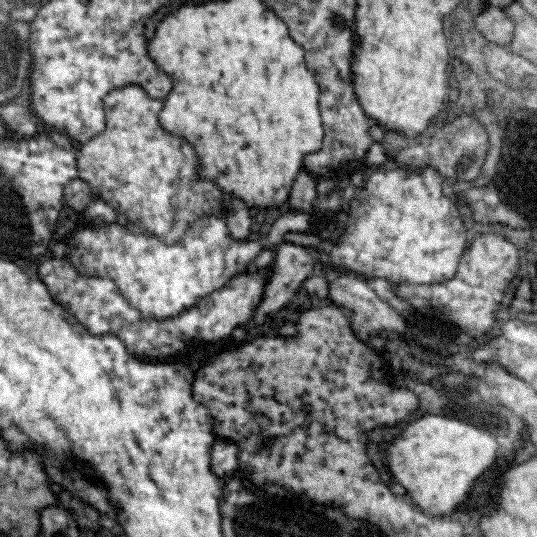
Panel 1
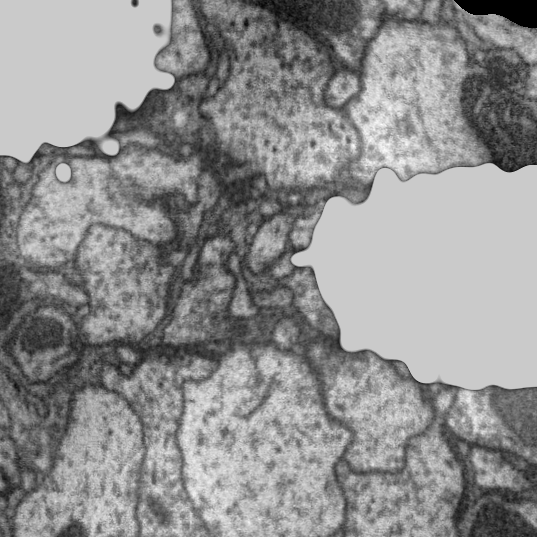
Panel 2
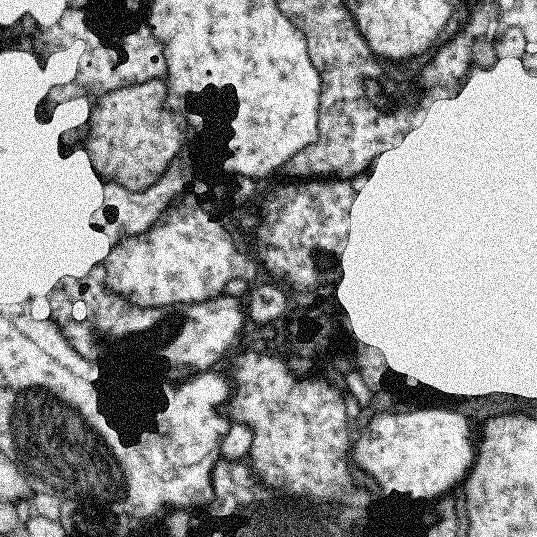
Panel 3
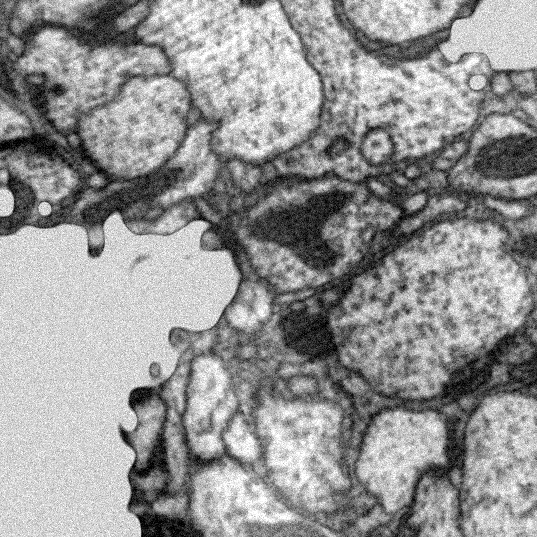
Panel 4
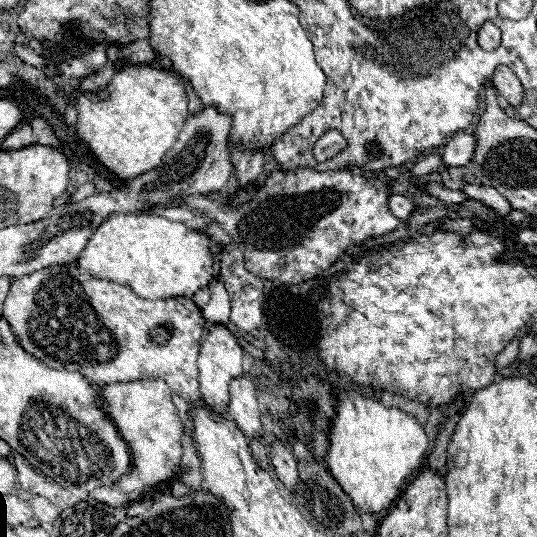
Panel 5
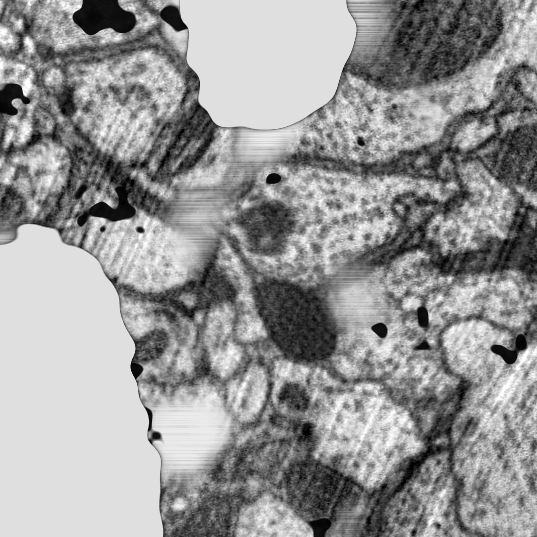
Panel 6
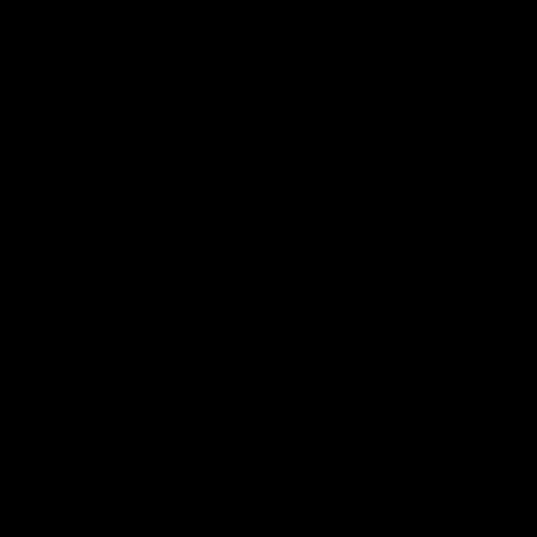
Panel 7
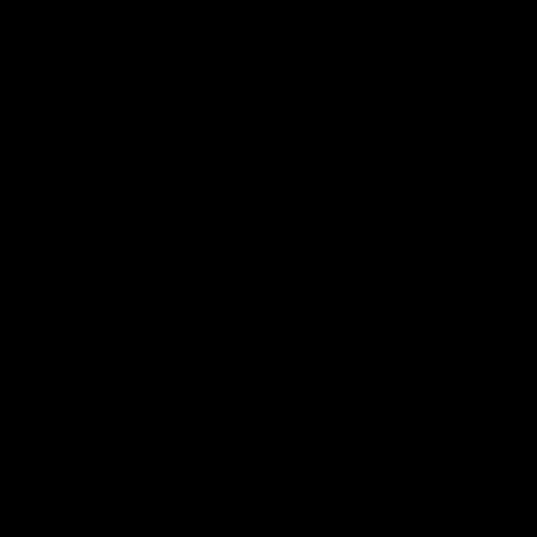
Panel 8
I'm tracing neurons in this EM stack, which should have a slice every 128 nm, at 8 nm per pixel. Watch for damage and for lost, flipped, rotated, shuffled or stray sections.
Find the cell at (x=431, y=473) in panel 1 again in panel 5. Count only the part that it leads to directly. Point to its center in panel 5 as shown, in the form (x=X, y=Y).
(x=371, y=456)

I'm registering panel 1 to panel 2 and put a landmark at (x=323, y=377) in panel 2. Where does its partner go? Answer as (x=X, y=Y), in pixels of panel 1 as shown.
(x=197, y=165)

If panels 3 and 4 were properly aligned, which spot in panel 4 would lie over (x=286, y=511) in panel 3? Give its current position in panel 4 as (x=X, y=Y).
(x=303, y=529)

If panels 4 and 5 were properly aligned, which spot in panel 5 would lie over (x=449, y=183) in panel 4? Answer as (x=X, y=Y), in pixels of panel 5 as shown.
(x=452, y=189)

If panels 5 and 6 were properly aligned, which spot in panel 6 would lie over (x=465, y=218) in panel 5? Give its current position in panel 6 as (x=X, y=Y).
(x=468, y=212)

